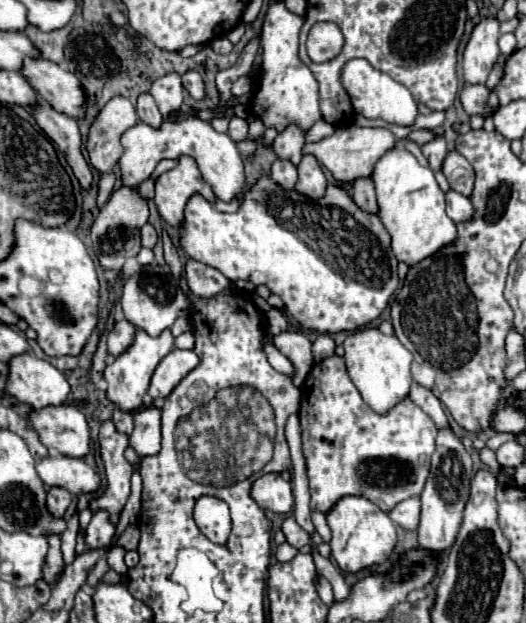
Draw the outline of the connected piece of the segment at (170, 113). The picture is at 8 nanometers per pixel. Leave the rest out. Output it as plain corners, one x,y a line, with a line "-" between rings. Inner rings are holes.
170,73
164,75
162,79
156,79
152,83
150,95
154,97
160,113
168,119
168,121
176,121
176,115
182,107
182,83
180,83
180,75

